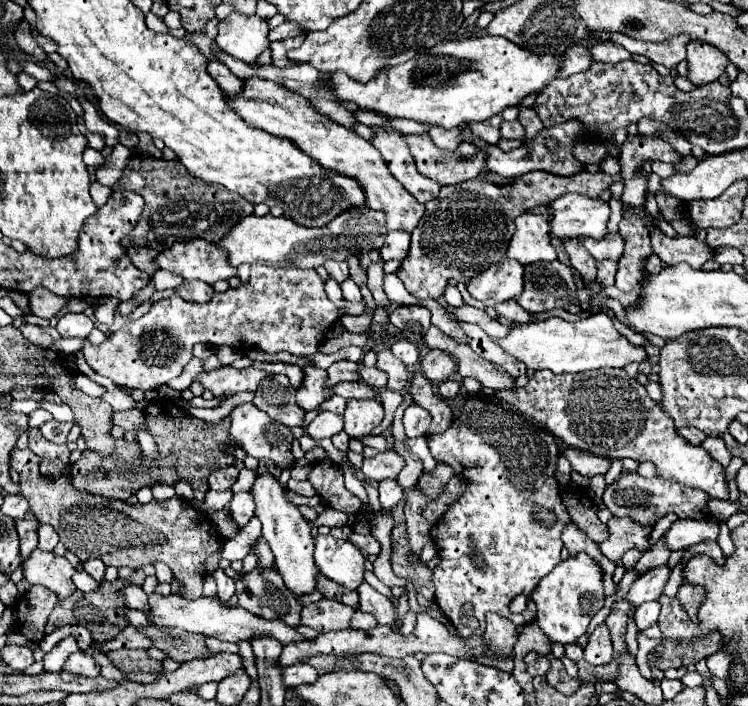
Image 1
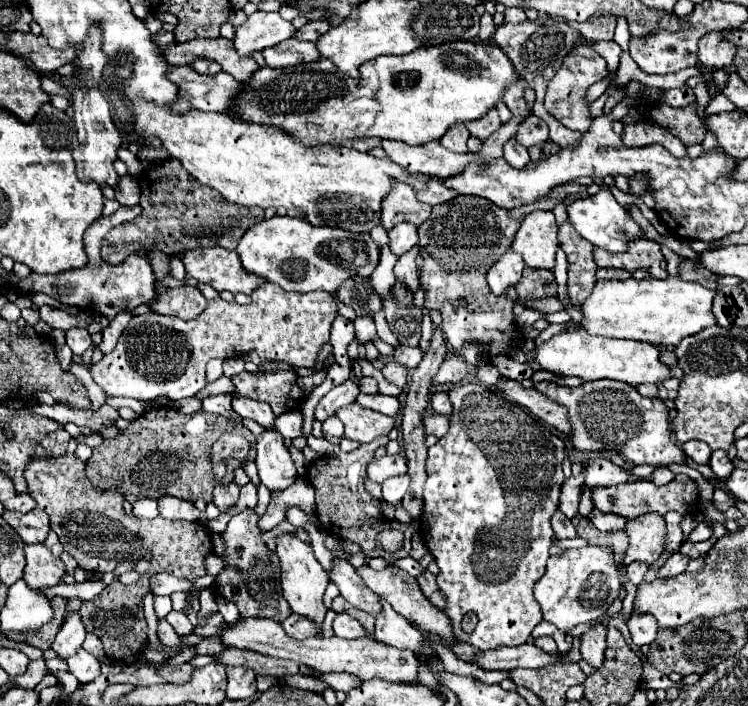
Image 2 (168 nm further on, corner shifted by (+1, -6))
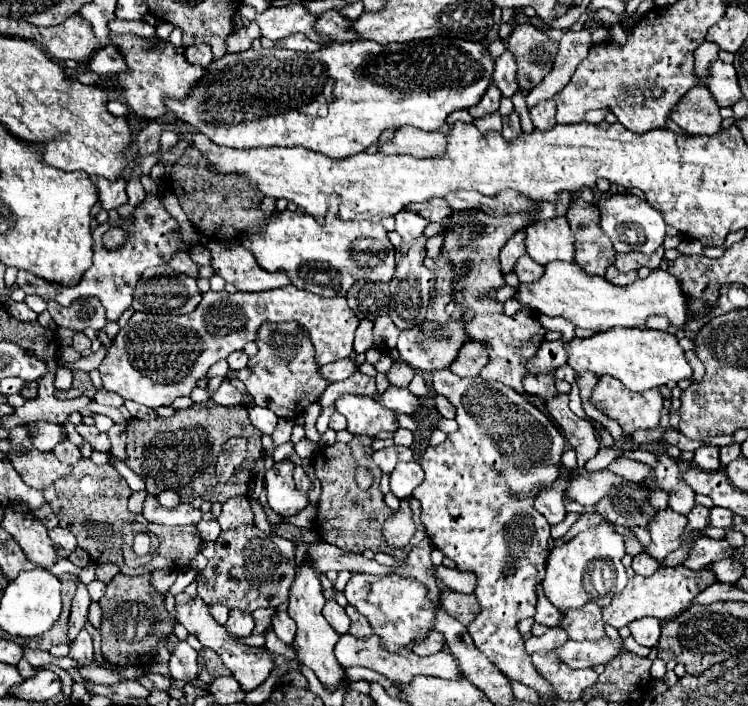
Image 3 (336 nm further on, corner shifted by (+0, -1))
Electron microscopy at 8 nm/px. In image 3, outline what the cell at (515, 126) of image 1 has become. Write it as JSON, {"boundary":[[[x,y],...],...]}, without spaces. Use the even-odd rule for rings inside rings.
{"boundary":[[[545,100],[537,106],[533,106],[529,110],[529,116],[531,116],[533,128],[537,128],[537,130],[551,130],[557,124],[555,122],[555,104],[553,104],[553,100]]]}

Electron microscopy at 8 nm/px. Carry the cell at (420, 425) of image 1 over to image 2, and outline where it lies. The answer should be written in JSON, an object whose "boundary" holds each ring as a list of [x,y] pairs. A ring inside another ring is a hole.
{"boundary":[[[430,415],[430,417],[424,419],[424,427],[426,427],[428,435],[444,437],[448,433],[450,421],[448,421],[448,417],[442,417],[442,415]]]}

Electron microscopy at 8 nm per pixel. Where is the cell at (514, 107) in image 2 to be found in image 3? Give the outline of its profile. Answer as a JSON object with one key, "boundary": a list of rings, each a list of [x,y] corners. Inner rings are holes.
{"boundary":[[[505,50],[495,60],[495,72],[493,72],[493,84],[501,90],[501,94],[505,98],[513,98],[513,94],[519,92],[519,84],[517,84],[515,74],[517,74],[517,68],[515,68],[513,54],[509,50]]]}

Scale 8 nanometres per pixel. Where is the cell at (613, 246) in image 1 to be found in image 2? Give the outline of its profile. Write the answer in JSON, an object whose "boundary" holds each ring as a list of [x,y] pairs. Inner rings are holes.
{"boundary":[[[640,239],[630,245],[626,253],[608,253],[600,247],[594,249],[594,261],[598,267],[610,267],[610,269],[626,269],[626,271],[636,271],[636,269],[650,269],[652,277],[668,277],[666,269],[660,267],[660,261],[664,259],[660,251],[660,243],[650,241],[650,239]]]}

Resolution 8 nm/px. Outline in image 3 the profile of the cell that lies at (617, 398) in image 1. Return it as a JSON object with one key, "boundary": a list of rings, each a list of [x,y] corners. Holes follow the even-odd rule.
{"boundary":[[[601,376],[597,380],[589,402],[595,408],[603,408],[605,416],[615,420],[623,428],[623,434],[627,438],[631,438],[631,434],[637,430],[655,430],[659,426],[659,418],[663,410],[663,396],[659,394],[657,388],[647,390],[647,392],[631,392],[617,378],[611,378],[611,376]]]}

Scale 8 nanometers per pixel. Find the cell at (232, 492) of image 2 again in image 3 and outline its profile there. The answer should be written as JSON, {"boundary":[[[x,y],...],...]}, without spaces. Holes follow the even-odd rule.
{"boundary":[[[233,496],[227,502],[223,502],[221,516],[217,518],[221,524],[221,530],[233,528],[237,524],[251,524],[253,522],[253,508],[247,496]]]}

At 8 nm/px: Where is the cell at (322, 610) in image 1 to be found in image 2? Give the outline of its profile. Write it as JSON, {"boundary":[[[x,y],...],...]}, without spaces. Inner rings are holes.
{"boundary":[[[296,613],[286,617],[280,625],[288,633],[288,637],[292,637],[292,639],[300,639],[302,641],[302,639],[308,639],[308,637],[316,635],[316,625],[310,619],[306,619],[302,615],[296,615]]]}

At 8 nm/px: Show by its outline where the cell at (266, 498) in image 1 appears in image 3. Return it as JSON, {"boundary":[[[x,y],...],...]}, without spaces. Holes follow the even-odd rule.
{"boundary":[[[305,558],[299,566],[297,566],[297,572],[295,572],[295,580],[293,580],[293,586],[289,590],[289,604],[287,604],[287,612],[289,616],[297,622],[297,636],[293,640],[293,648],[297,650],[297,658],[309,666],[317,678],[329,686],[331,690],[337,690],[337,688],[347,688],[345,684],[341,686],[341,680],[343,680],[343,668],[337,666],[337,660],[333,656],[333,648],[339,640],[339,634],[329,626],[329,622],[325,620],[325,616],[321,614],[323,612],[323,606],[325,606],[325,596],[323,596],[323,586],[321,586],[321,580],[319,580],[319,572],[313,568],[313,558]]]}

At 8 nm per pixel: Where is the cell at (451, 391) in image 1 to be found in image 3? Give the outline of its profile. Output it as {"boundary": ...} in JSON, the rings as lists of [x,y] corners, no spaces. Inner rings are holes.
{"boundary":[[[441,394],[435,396],[435,408],[437,408],[437,412],[439,412],[441,416],[445,416],[445,418],[455,418],[455,408],[453,408],[453,404],[449,404],[449,400],[447,400],[445,396],[441,396]]]}

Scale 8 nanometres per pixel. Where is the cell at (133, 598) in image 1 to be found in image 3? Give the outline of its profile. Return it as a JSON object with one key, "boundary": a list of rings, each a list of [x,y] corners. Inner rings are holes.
{"boundary":[[[177,642],[173,646],[169,668],[175,680],[193,682],[197,678],[197,652],[187,642]]]}

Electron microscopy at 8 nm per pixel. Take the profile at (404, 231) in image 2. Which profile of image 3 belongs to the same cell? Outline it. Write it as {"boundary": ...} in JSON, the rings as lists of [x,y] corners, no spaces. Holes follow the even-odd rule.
{"boundary":[[[409,210],[395,214],[395,230],[397,230],[397,234],[401,236],[403,242],[411,242],[411,240],[419,238],[427,224],[429,222],[425,218],[421,218],[421,216],[417,216],[415,212],[409,212]]]}

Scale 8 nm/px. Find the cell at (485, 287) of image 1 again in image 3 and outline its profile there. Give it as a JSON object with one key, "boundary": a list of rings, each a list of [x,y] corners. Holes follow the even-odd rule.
{"boundary":[[[521,230],[521,232],[517,232],[517,234],[503,246],[503,250],[501,250],[501,272],[503,272],[503,274],[511,274],[513,268],[515,268],[515,264],[517,264],[517,260],[525,254],[523,238],[525,238],[525,234],[523,234],[523,230]]]}

